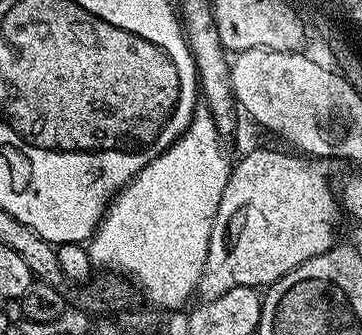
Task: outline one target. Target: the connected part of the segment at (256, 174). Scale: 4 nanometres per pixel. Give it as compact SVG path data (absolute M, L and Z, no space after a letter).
M251 150L239 163L230 167L227 183L225 184L225 192L221 196L221 204L217 204L217 212L215 219L211 222L211 235L209 236L209 252L205 256L205 264L203 265L203 275L199 277L197 294L200 299L216 298L225 292L229 292L229 288L241 288L242 286L253 286L256 288L266 288L272 286L277 279L285 276L293 268L297 268L301 264L305 264L305 260L309 260L313 256L323 254L336 245L335 238L335 221L341 214L341 202L331 191L331 186L327 183L327 178L314 166L314 161L308 160L306 157L300 156L298 153L281 154L277 150Z

